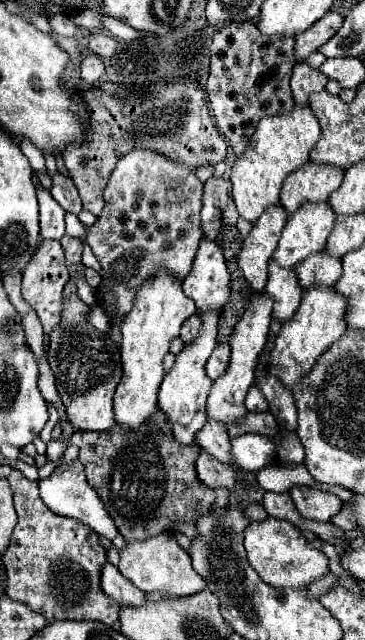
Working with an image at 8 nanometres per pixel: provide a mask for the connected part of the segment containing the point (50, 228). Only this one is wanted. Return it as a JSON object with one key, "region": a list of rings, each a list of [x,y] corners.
{"region":[[[37,186],[37,200],[39,200],[39,216],[41,216],[41,238],[53,238],[59,240],[65,234],[65,210],[53,200],[51,192]]]}

